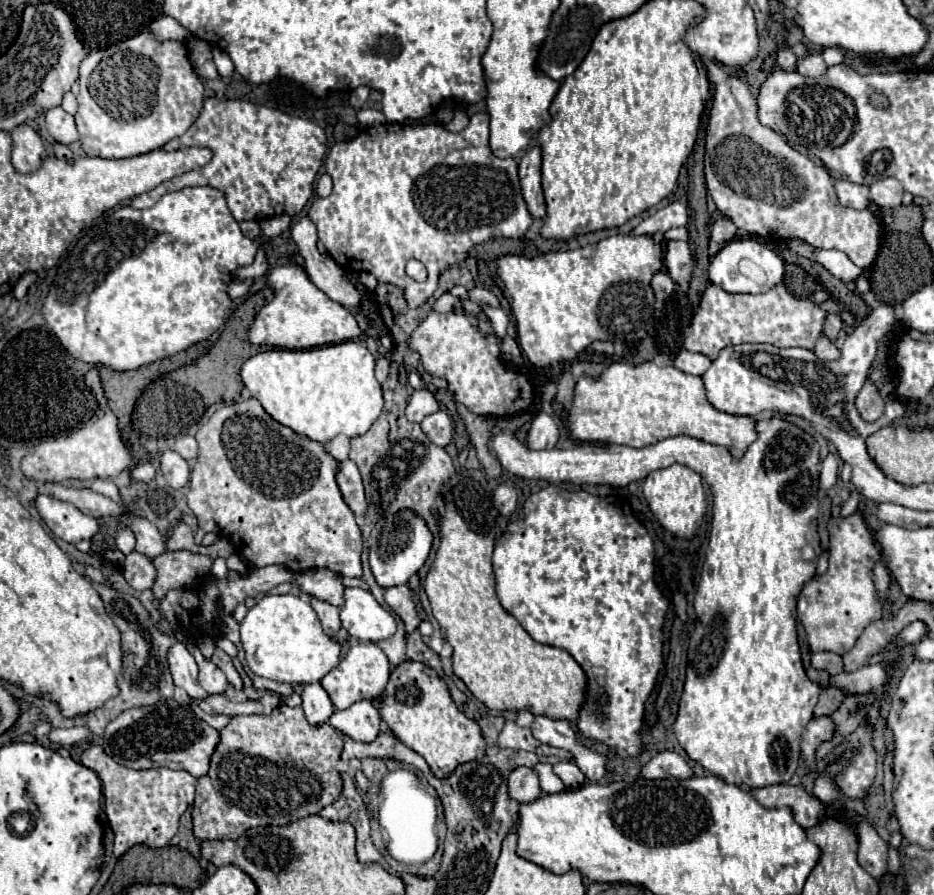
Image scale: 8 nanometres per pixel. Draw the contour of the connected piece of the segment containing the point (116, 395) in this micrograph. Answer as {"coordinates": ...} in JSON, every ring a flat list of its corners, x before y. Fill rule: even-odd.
{"coordinates":[[200,344,192,346,172,358,152,362,148,366,142,366,140,370,132,372,112,372,108,368,100,370,104,394,112,406,112,412,118,416,118,426,130,426,130,412,134,410,134,402,142,394,142,390,156,380,158,376,172,372,180,366,186,366,194,362,200,354]]}

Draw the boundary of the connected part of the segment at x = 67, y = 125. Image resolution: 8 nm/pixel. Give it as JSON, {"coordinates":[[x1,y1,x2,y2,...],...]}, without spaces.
{"coordinates":[[60,106,46,110,46,128,50,136,60,144,72,144,78,140,74,116,64,112]]}

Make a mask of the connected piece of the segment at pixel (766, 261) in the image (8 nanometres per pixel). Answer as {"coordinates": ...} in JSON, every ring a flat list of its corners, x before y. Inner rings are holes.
{"coordinates":[[746,238,746,240,734,240,730,244,726,244,716,258,710,262,710,282,718,284,720,288,724,288,726,292,734,292,734,294,764,294,770,288,778,286,784,282,786,276,786,262,784,258,770,250,768,246]]}

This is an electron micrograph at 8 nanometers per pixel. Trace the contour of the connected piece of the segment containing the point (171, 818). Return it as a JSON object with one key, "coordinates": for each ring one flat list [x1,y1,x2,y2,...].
{"coordinates":[[91,744,82,754,82,764,94,770,104,786,104,810,114,830,114,856,124,854,134,844,148,848,168,846,178,830,180,816,194,800,196,778,184,770,156,768,156,770,130,770,116,764,99,745]]}

